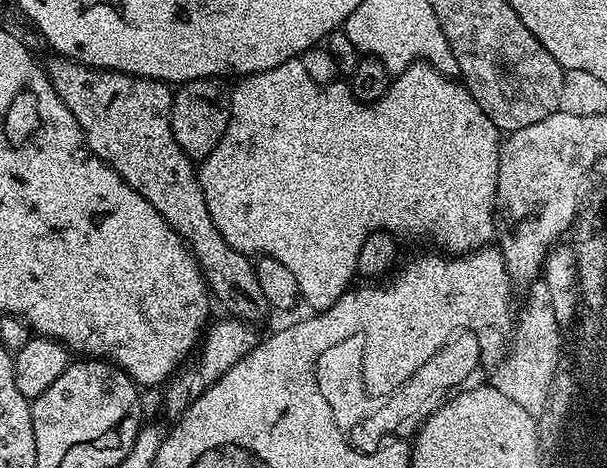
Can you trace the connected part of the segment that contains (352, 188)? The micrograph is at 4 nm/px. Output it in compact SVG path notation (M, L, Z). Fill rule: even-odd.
M290 62L275 66L275 70L256 72L250 76L240 77L232 85L231 122L219 138L219 146L211 150L206 160L200 161L199 175L203 194L207 198L207 210L223 234L223 238L235 250L250 257L269 256L287 266L298 283L300 299L309 303L313 310L329 310L346 295L345 287L349 279L357 272L359 250L367 234L372 232L391 232L397 238L403 236L430 236L449 254L468 254L478 251L490 243L495 236L495 209L497 207L497 179L499 178L499 154L501 153L502 133L493 125L491 118L479 110L475 98L466 90L464 83L444 76L430 64L418 62L396 73L389 81L389 89L374 104L364 104L353 96L348 83L332 82L317 84L304 72L299 62Z

